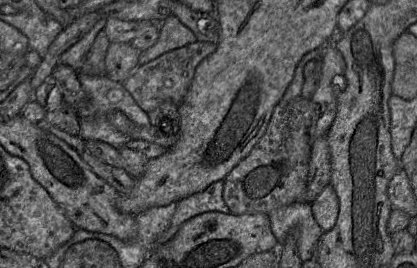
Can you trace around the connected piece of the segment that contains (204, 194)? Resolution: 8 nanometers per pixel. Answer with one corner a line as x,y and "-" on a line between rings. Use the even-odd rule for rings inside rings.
224,180
216,181
205,190
178,201
170,225
159,235
156,245
167,243
185,222
196,215
210,211
231,213
223,199
224,183

